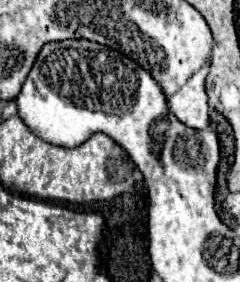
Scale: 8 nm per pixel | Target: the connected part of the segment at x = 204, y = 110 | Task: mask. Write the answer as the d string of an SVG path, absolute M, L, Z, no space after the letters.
M208 66L198 70L174 96L168 96L170 112L188 128L206 130L208 128L208 96L204 90L204 78Z

